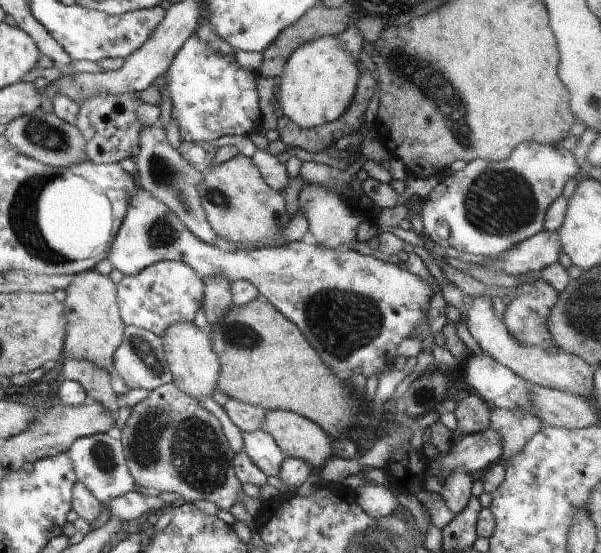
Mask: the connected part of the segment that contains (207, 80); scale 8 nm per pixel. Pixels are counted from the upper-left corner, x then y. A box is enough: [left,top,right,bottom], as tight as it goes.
[159,35,262,141]

